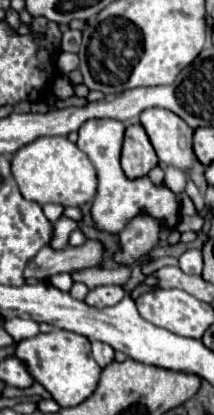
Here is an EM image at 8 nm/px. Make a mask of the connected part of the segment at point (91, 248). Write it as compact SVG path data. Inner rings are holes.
M88 240L82 246L68 246L64 250L52 250L44 246L26 266L24 278L48 280L58 272L74 272L82 268L98 266L102 260L102 244L96 240Z

